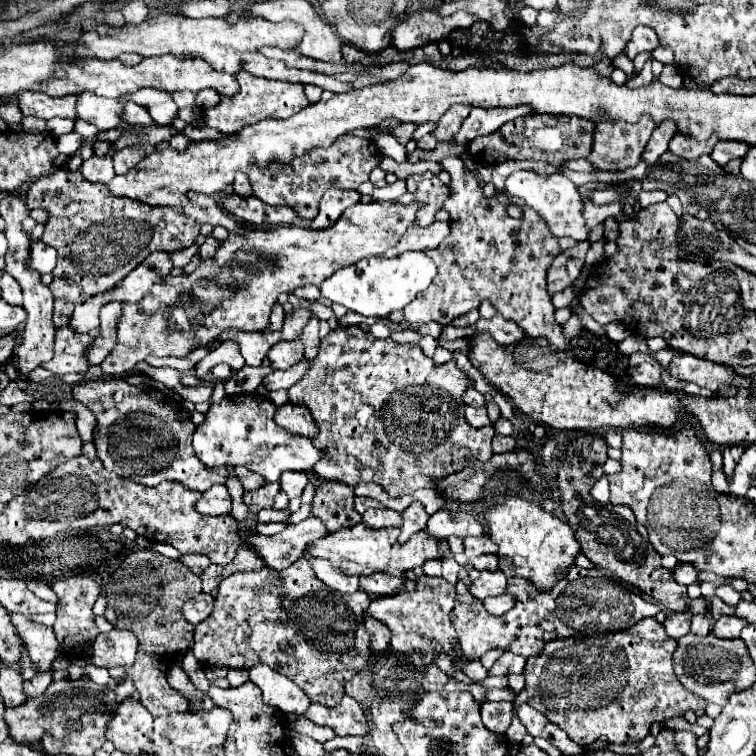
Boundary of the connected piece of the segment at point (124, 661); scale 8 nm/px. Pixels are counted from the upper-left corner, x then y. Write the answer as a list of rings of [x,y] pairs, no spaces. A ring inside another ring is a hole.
[[[117,630],[99,634],[89,650],[89,660],[99,668],[117,668],[117,666],[133,666],[137,654],[137,638],[133,632]]]

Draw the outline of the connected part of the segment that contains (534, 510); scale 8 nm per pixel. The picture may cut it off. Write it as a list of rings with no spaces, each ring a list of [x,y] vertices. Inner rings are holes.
[[[509,498],[503,504],[485,508],[483,518],[489,530],[489,538],[499,548],[499,570],[507,578],[527,578],[541,590],[555,586],[555,580],[559,580],[561,576],[559,572],[567,572],[575,556],[581,552],[579,542],[575,540],[569,524],[555,514],[541,510],[541,506],[535,502],[523,498]]]

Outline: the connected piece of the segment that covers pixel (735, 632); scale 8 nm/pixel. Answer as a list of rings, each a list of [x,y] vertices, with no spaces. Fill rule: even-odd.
[[[721,616],[715,624],[713,624],[713,634],[717,638],[739,638],[739,632],[747,626],[745,620],[737,618],[737,616]]]

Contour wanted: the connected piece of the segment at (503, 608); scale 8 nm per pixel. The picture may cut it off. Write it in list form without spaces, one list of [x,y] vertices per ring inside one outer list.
[[[501,594],[501,596],[493,596],[493,598],[485,598],[483,606],[491,614],[505,614],[513,606],[513,596]]]

